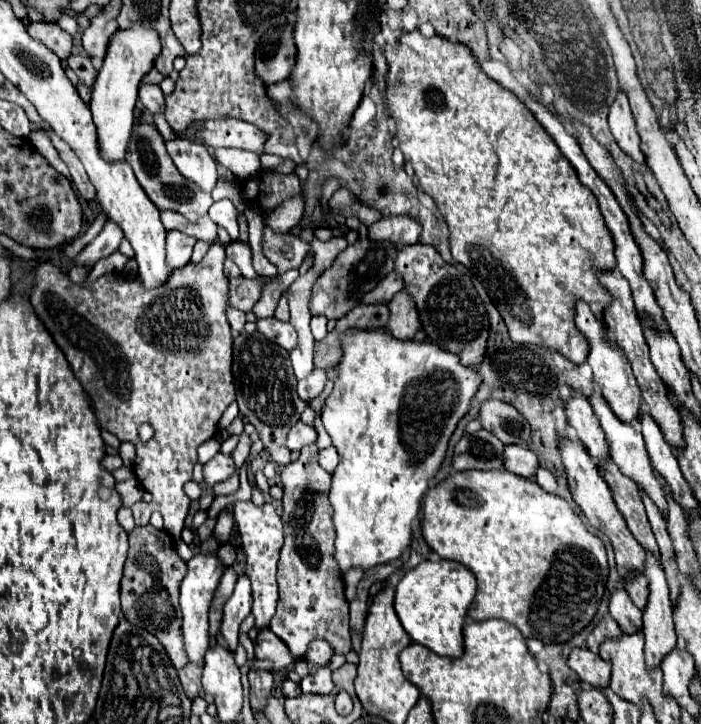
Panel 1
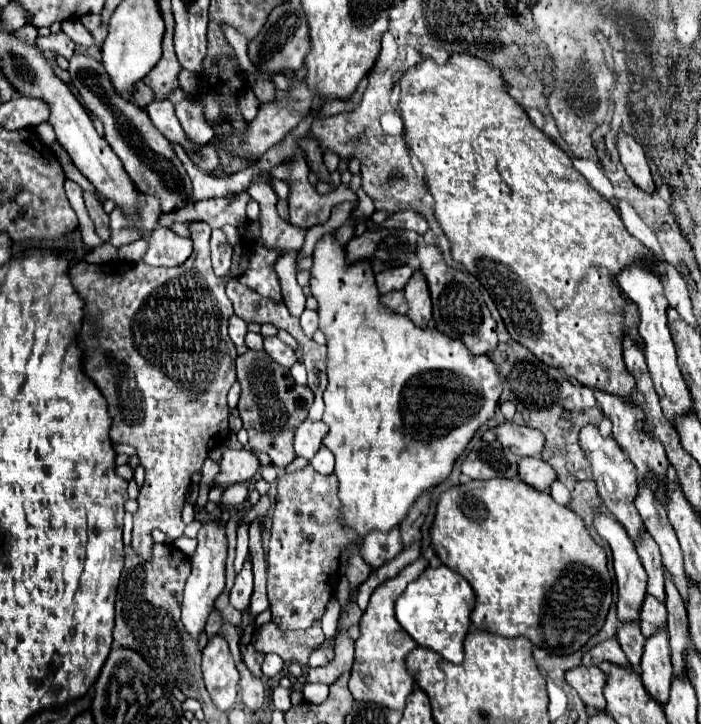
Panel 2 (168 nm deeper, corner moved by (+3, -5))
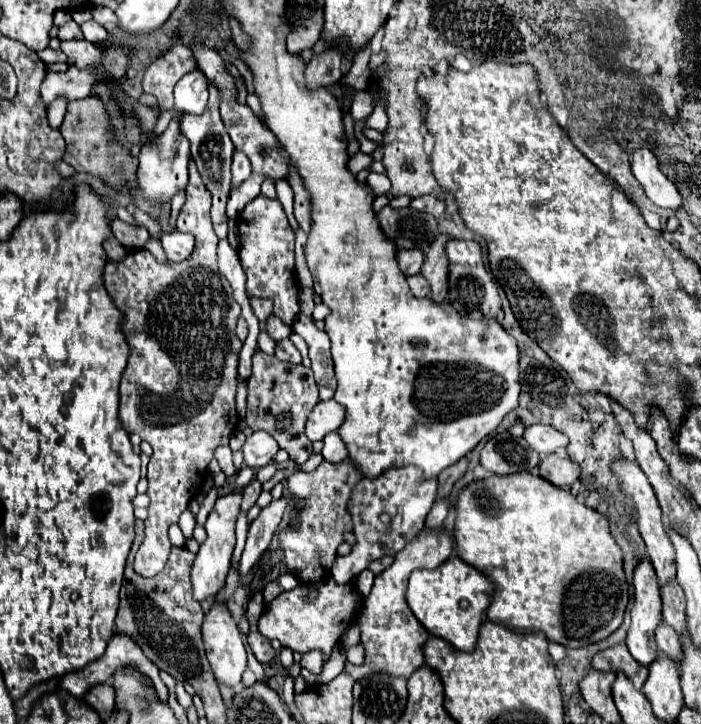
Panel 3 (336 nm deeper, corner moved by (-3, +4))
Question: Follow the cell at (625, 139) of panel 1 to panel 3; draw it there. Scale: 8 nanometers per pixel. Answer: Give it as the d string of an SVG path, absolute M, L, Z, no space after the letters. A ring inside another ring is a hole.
M641 147L631 155L631 169L635 179L643 185L647 197L655 205L663 209L673 209L673 211L683 205L683 197L677 185L661 173L657 157L649 149Z

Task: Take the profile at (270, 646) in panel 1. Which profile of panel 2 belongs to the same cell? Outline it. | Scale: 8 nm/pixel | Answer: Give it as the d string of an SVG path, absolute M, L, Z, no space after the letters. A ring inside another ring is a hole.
M269 622L253 632L251 644L261 654L275 652L285 662L297 662L301 666L307 666L311 652L317 650L323 644L323 640L325 636L323 636L319 622L303 632L301 630L283 632L283 630L277 630L273 622Z

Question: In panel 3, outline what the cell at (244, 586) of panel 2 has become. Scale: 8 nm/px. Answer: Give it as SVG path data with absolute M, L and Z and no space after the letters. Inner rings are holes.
M283 495L281 499L271 501L267 507L263 507L259 517L249 525L247 545L245 545L245 551L241 557L241 571L243 573L253 569L255 563L259 561L259 557L263 555L263 551L269 547L287 507L289 507L289 497Z

